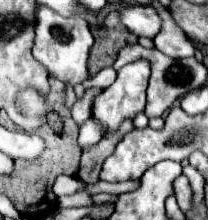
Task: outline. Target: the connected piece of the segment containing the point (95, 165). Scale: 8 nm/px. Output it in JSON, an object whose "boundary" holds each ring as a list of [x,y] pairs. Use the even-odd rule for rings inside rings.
{"boundary":[[[123,120],[119,130],[105,134],[105,138],[101,138],[101,142],[97,142],[95,146],[87,148],[81,156],[81,168],[79,168],[79,178],[83,182],[97,182],[99,180],[99,172],[101,172],[101,164],[105,162],[107,156],[113,154],[115,146],[119,144],[119,140],[133,128],[133,120]]]}

